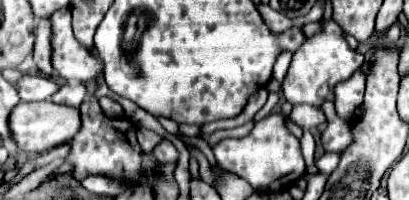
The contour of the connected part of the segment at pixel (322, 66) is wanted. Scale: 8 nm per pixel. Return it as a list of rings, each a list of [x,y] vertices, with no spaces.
[[[321,19],[319,23],[321,23],[321,33],[307,37],[303,45],[293,53],[289,71],[281,85],[285,99],[293,105],[311,103],[321,107],[323,99],[333,99],[333,87],[339,81],[349,79],[363,65],[363,55],[359,55],[349,47],[349,43],[345,41],[345,33],[339,25],[335,25],[331,19]]]

